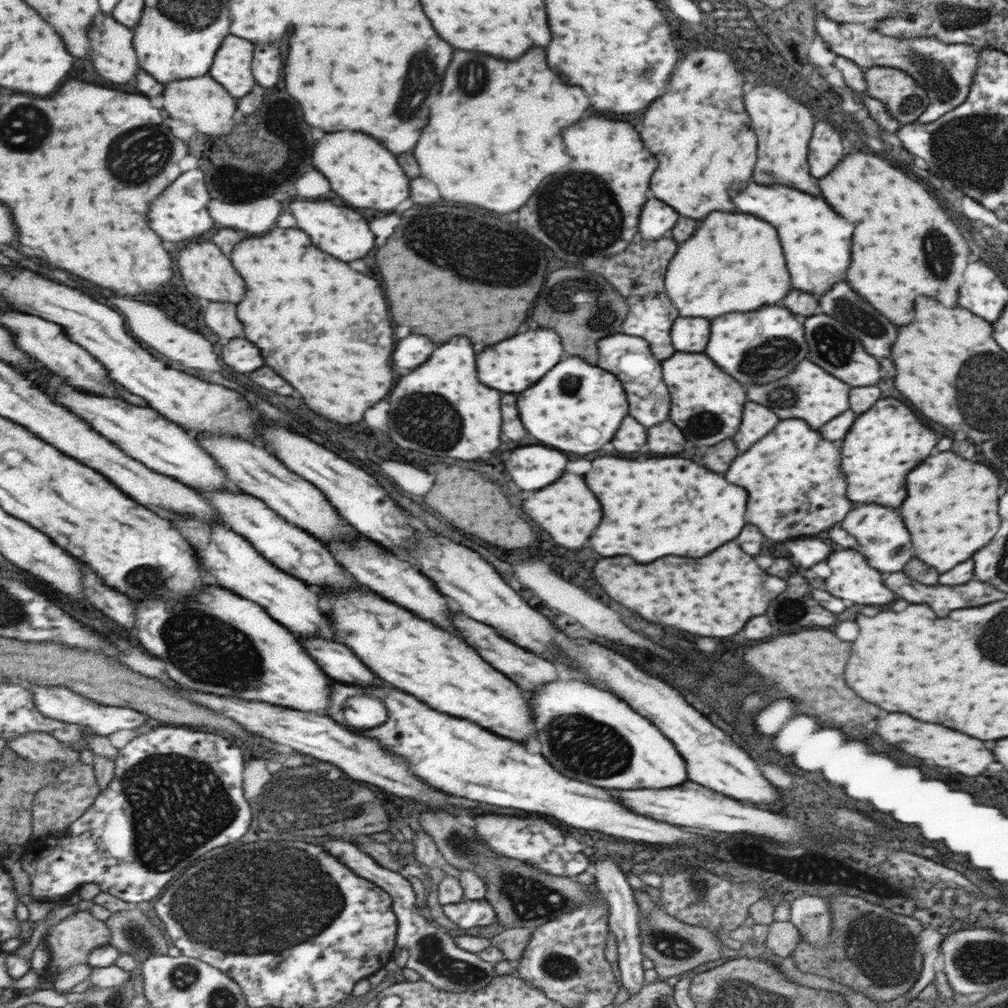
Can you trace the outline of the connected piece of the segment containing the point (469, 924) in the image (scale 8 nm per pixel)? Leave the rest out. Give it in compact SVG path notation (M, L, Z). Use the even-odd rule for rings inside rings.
M483 898L475 902L461 900L459 904L443 904L441 912L461 930L467 932L471 928L487 928L495 922L493 906Z

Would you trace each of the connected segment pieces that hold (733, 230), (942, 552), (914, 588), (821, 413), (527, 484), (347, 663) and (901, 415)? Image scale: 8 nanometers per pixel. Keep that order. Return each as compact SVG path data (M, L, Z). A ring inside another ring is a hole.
M715 212L711 214L711 218L705 218L701 226L695 230L695 234L679 246L679 254L675 254L671 270L667 270L667 294L671 294L671 302L679 306L681 318L713 320L729 312L753 312L761 306L775 304L787 292L789 292L789 274L785 270L775 228L749 214Z
M939 452L921 462L911 470L911 478L907 478L907 502L899 506L903 526L911 536L913 556L939 574L971 558L973 552L999 532L1001 496L1003 478L999 478L999 470L991 470L983 462L969 462L963 454L951 452Z
M893 572L887 576L887 586L899 594L899 598L911 604L929 604L939 618L945 618L951 610L971 608L995 602L1005 594L987 586L985 582L967 582L963 586L923 586L919 582L909 580L901 572Z
M803 360L799 366L795 366L795 370L783 380L769 382L767 386L747 388L747 394L751 394L751 402L759 402L761 406L771 406L771 410L775 410L775 414L779 414L779 418L783 418L783 420L801 418L805 422L811 422L811 426L815 426L815 430L819 426L823 426L827 420L839 416L841 412L845 412L849 408L847 392L849 392L847 384L829 376L825 370L817 368L809 360Z
M525 446L511 450L505 470L519 490L539 490L555 482L567 464L567 456L545 446Z
M307 638L303 642L307 642L307 650L319 658L319 666L323 666L323 670L327 670L327 674L331 674L335 680L361 688L383 686L383 682L371 670L367 670L359 656L353 654L347 646L321 638Z
M881 398L877 400L867 412L859 414L855 418L855 422L851 424L849 432L843 438L841 444L841 472L845 476L847 482L847 490L845 490L845 498L853 504L879 504L879 506L887 506L887 508L897 508L903 498L905 498L905 474L915 468L921 460L925 460L931 452L931 448L935 446L935 434L925 428L919 418L913 416L913 412L901 404L895 398Z

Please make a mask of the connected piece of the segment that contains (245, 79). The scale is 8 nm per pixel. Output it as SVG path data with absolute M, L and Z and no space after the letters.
M231 34L231 38L223 42L211 70L211 76L221 82L237 100L251 94L251 90L259 84L255 78L255 54L255 42Z

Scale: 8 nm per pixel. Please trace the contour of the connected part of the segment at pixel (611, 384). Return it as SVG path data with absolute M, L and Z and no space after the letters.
M573 356L559 362L539 386L517 394L517 410L525 430L539 442L563 452L589 454L609 442L627 416L623 390L623 382L615 374Z

